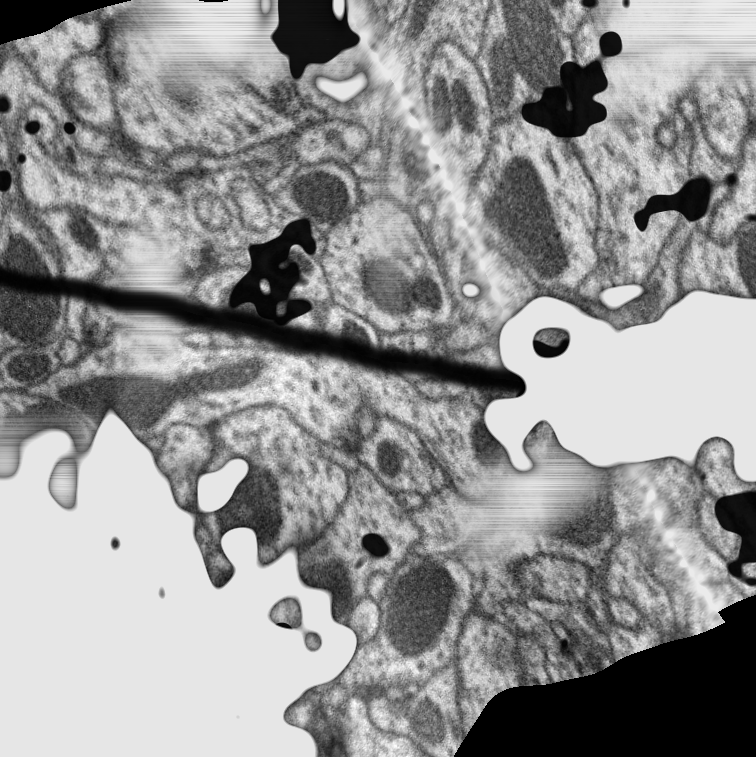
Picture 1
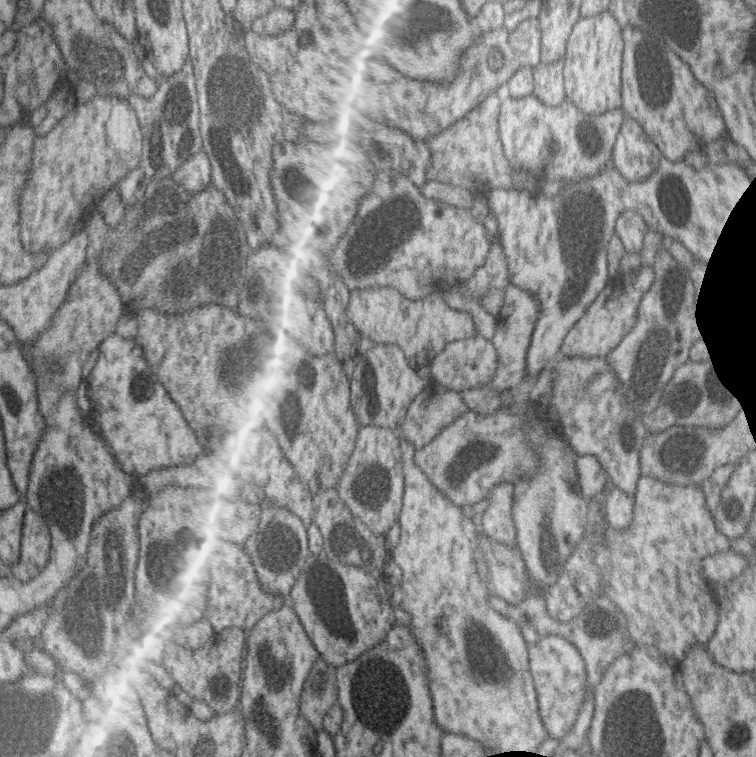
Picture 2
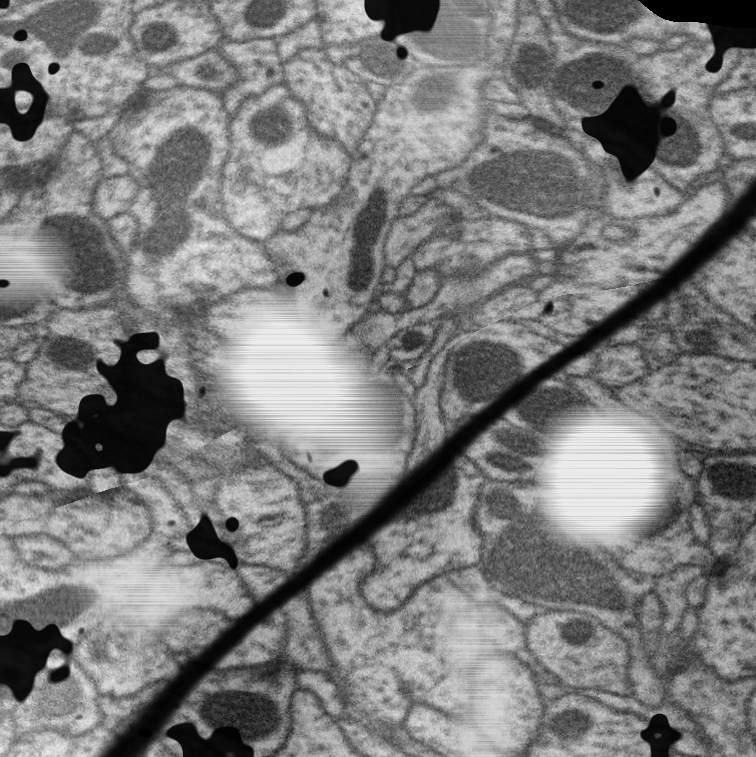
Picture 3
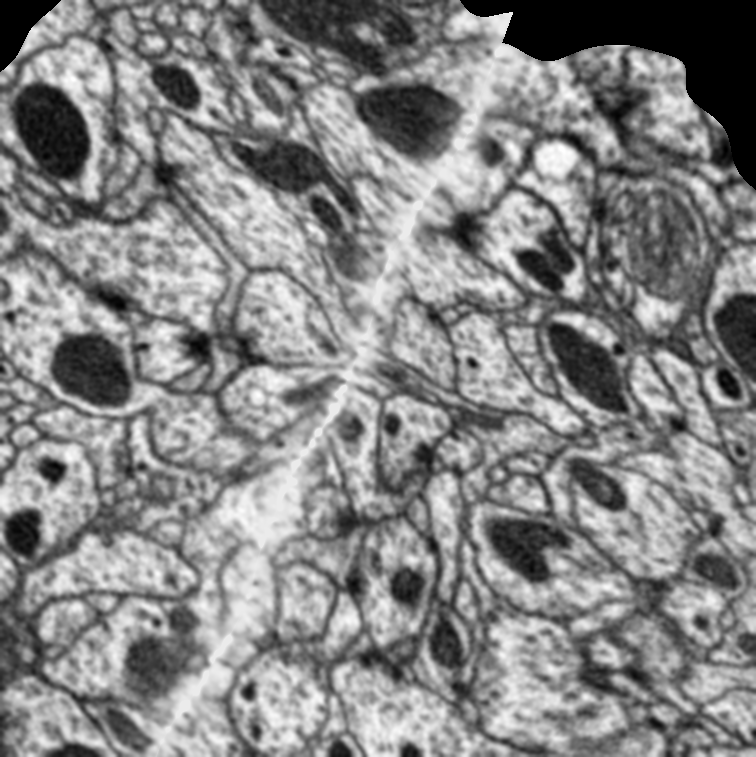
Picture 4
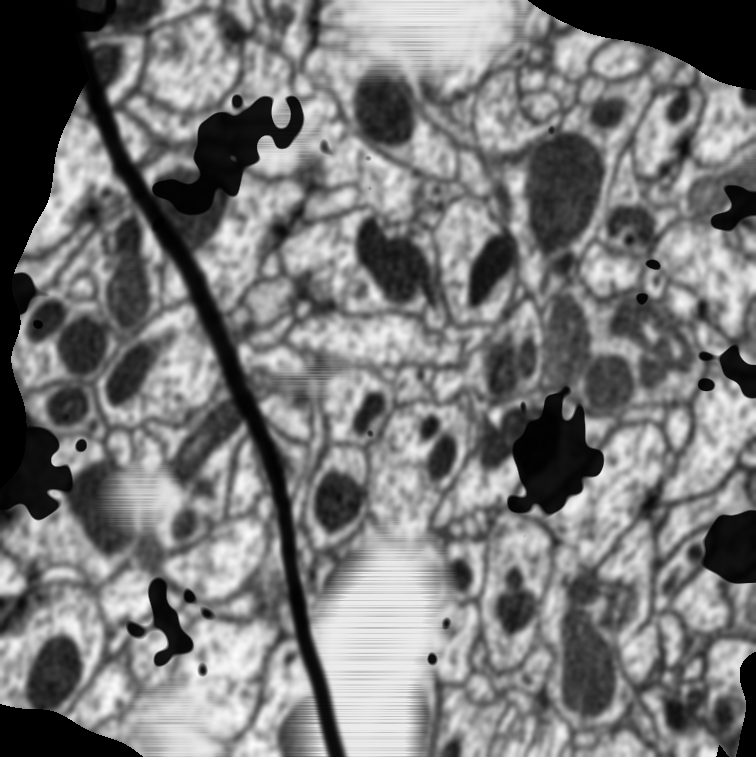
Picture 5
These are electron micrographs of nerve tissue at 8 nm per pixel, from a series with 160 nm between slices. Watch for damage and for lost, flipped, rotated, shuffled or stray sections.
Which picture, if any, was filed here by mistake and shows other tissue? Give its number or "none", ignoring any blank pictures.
none

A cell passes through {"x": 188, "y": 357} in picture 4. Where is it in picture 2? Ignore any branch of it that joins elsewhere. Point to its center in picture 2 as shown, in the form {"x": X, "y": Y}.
{"x": 492, "y": 59}

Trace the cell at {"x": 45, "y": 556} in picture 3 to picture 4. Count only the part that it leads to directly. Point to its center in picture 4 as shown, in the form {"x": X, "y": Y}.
{"x": 192, "y": 89}

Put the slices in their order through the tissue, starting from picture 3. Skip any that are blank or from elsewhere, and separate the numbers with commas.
3, 1, 5, 2, 4

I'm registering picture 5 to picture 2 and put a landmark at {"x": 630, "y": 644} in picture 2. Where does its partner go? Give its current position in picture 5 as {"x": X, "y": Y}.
{"x": 80, "y": 590}

